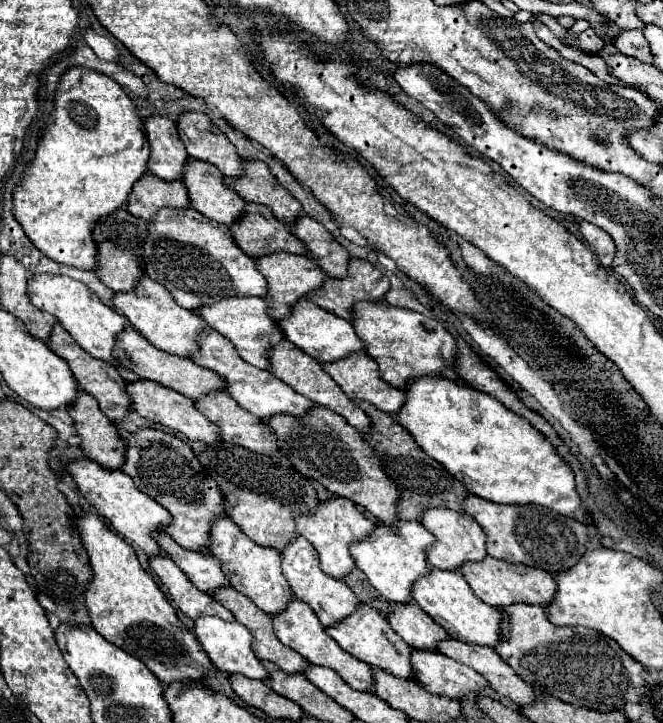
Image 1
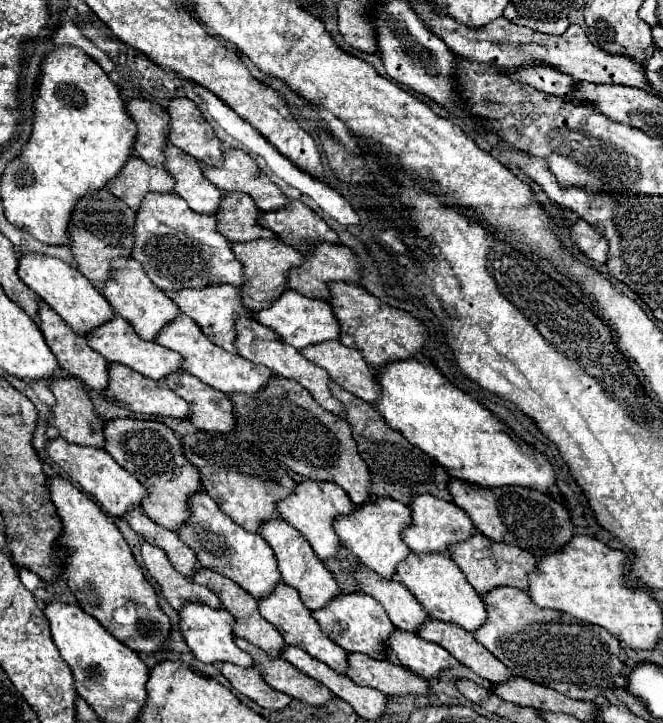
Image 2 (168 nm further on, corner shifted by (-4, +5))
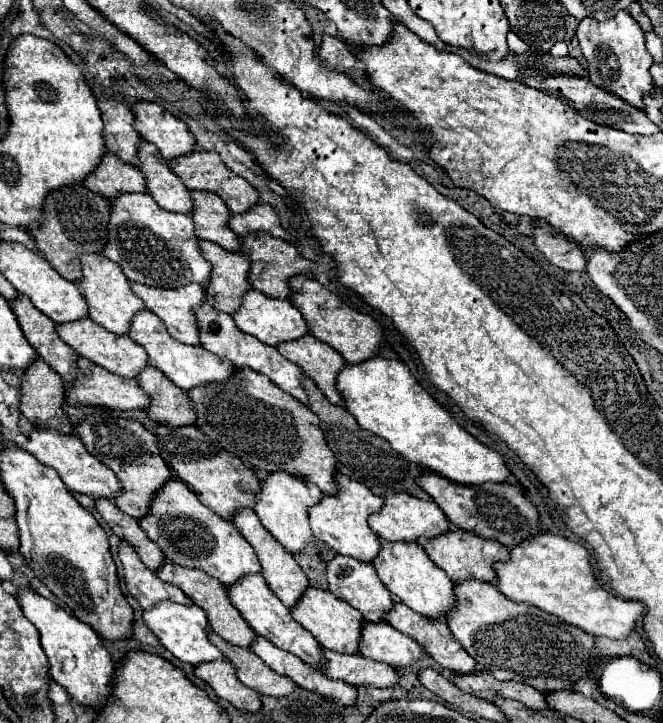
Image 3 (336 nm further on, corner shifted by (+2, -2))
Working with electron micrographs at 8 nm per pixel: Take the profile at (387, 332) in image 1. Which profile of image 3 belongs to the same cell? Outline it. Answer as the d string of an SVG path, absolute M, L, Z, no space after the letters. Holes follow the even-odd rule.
M295 275L289 279L291 297L289 301L301 311L303 319L307 321L309 333L325 343L329 343L333 349L339 351L339 355L347 363L361 363L379 351L379 341L383 341L383 331L377 321L373 321L369 315L357 313L355 309L347 307L337 295L327 291L317 279L307 275Z

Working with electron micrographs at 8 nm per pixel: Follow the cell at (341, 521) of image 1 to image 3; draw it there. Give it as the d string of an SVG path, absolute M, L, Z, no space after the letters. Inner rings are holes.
M275 471L267 479L263 479L257 495L255 495L255 507L261 525L289 551L297 553L305 549L305 545L311 541L311 527L307 519L307 509L321 499L323 493L309 481L297 479L285 471Z

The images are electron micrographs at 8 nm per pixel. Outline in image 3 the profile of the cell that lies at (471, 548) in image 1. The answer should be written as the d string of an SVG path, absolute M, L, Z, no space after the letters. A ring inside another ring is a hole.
M393 493L383 497L383 501L385 501L383 509L369 515L367 523L379 537L387 541L417 541L417 537L435 537L449 529L449 521L445 513L433 501L415 499L409 493Z

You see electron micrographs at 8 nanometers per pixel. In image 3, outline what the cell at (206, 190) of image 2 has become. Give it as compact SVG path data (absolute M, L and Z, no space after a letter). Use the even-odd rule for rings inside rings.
M139 141L137 163L135 163L147 185L147 193L155 199L155 203L165 211L175 213L189 213L191 211L191 197L189 189L181 183L181 179L171 171L169 163L159 155L157 147L149 141Z

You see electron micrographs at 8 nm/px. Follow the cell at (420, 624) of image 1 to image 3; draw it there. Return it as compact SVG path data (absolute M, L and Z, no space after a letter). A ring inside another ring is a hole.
M335 555L329 563L327 563L327 581L329 581L329 591L347 601L351 607L355 607L363 619L367 621L383 621L383 613L391 609L393 601L391 601L391 593L385 589L385 585L379 581L375 569L371 563L361 563L357 559L349 559L343 555Z

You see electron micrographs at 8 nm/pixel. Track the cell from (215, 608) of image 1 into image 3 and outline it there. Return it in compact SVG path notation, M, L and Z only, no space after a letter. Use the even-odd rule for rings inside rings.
M121 541L121 545L119 545L119 561L123 565L125 585L143 609L153 607L155 603L165 601L165 599L181 603L181 605L191 605L193 603L179 587L161 581L155 571L149 571L141 563L141 559L133 551L133 547L125 541Z

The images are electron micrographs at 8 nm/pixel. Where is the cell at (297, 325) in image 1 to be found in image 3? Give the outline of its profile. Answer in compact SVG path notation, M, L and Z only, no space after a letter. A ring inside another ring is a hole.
M249 289L245 293L241 307L231 317L243 333L257 337L265 345L277 345L281 341L299 339L301 335L307 333L307 325L305 325L303 315L287 299L273 299L273 297L267 297L261 291L255 291L255 289Z

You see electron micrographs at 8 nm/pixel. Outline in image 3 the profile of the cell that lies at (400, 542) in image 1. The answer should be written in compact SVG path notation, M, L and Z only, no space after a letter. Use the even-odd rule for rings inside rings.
M339 471L335 473L335 483L337 493L321 497L321 501L309 509L309 523L313 537L327 543L335 553L351 555L363 563L371 563L373 557L379 553L381 545L377 541L377 535L369 529L367 517L375 511L381 511L383 499L373 495L365 485L355 483L347 475L341 475Z

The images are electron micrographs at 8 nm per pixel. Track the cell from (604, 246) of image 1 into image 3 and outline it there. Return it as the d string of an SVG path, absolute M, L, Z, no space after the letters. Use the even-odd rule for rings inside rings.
M539 221L533 229L533 241L535 241L535 247L553 265L557 265L565 271L585 271L587 261L585 261L585 255L581 253L581 249L575 247L575 243L569 243L567 239L563 239L563 235L553 235L549 225Z

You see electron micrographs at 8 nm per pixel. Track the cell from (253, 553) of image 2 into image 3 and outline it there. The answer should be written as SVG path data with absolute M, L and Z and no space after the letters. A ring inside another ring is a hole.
M169 479L169 483L163 483L157 489L151 499L149 515L139 519L139 525L147 537L159 545L165 559L177 565L201 569L227 587L241 575L261 571L253 547L245 541L237 527L229 519L217 517L217 513L205 507L197 495L179 479Z

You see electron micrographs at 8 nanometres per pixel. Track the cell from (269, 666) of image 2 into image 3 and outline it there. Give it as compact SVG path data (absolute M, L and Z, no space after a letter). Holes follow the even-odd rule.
M207 631L207 637L225 655L225 659L229 659L233 663L233 667L237 671L237 679L243 685L255 689L257 693L271 695L271 697L285 697L297 687L289 677L279 675L273 669L269 669L253 651L227 643L213 631Z

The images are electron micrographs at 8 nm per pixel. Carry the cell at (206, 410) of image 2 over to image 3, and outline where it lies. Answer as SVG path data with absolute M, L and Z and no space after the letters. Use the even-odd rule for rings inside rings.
M145 367L137 375L137 383L151 399L149 407L145 409L149 419L157 423L167 423L171 427L195 425L195 411L187 393L175 387L161 371Z

